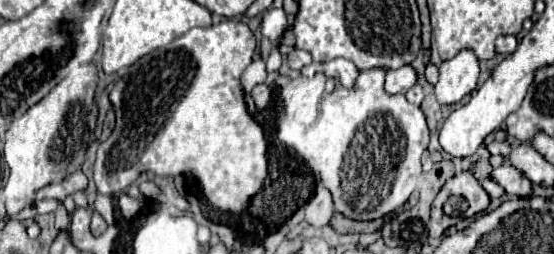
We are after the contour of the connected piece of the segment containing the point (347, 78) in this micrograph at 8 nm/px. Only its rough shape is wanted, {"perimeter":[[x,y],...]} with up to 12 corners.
{"perimeter":[[349,59],[311,63],[303,73],[323,71],[351,89],[359,69]]}

